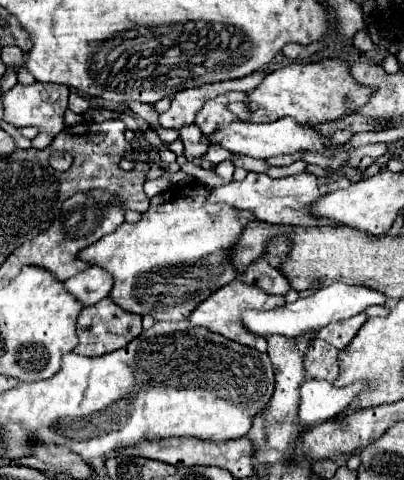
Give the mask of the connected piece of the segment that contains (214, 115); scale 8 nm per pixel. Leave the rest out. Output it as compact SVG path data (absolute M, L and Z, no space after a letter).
M226 92L226 94L220 94L218 98L208 100L202 106L202 110L198 112L198 116L196 116L198 128L204 134L208 134L208 130L214 130L218 124L238 120L236 116L232 116L232 112L226 110L226 104L228 102L238 102L238 100L244 100L244 94L242 92Z

